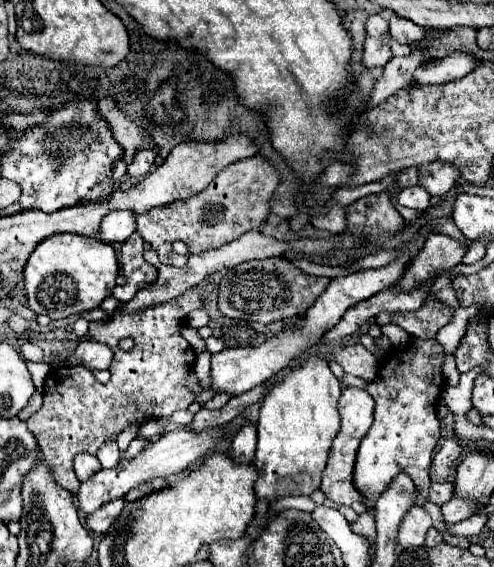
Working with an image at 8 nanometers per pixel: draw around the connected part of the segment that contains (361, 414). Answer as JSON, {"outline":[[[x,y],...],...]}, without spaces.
{"outline":[[[345,387],[341,391],[341,399],[339,399],[339,415],[341,415],[341,431],[337,433],[337,437],[333,441],[333,449],[331,449],[327,467],[323,471],[321,489],[325,491],[329,501],[333,501],[337,505],[351,505],[355,501],[363,501],[361,491],[357,491],[357,487],[355,487],[353,471],[355,471],[357,447],[373,423],[373,399],[371,399],[371,395],[359,387]]]}

